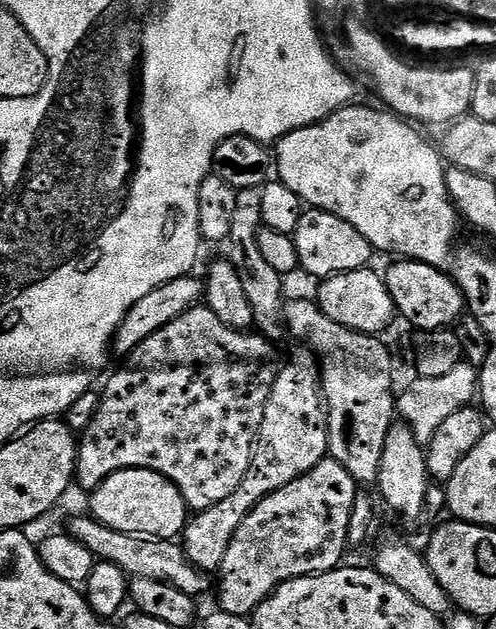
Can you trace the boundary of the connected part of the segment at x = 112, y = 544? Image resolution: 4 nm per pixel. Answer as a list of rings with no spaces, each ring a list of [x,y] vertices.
[[[83,513],[71,527],[68,527],[68,531],[76,541],[80,541],[84,545],[88,545],[88,549],[92,549],[95,560],[118,566],[130,579],[164,581],[168,585],[172,585],[172,589],[180,589],[180,593],[188,593],[195,597],[201,597],[209,587],[211,590],[211,576],[205,571],[198,570],[190,562],[181,542],[136,533],[120,533],[116,529],[108,529],[108,525],[104,525],[86,513]]]

